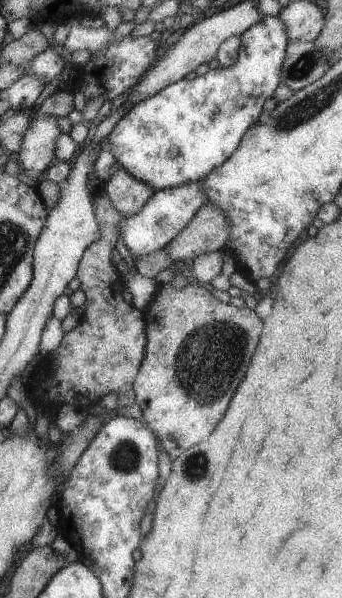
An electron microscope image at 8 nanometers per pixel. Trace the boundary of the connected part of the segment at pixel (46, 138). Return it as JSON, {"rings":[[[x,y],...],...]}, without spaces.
{"rings":[[[46,114],[44,116],[35,116],[31,119],[31,126],[29,126],[29,130],[25,130],[25,136],[23,136],[21,150],[16,155],[20,163],[20,168],[24,170],[31,180],[37,179],[43,170],[47,170],[56,161],[55,142],[57,142],[60,134],[61,131],[57,123],[57,116]]]}

